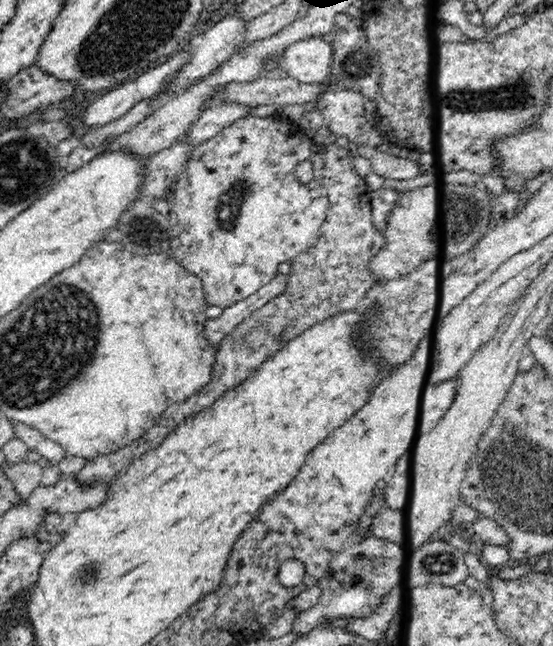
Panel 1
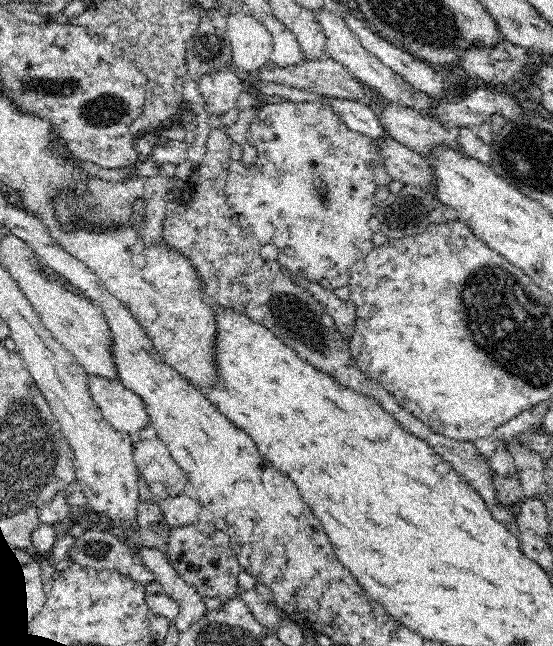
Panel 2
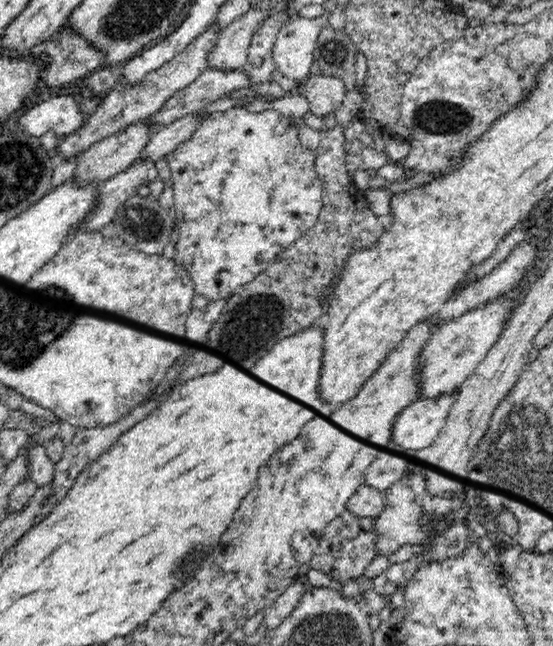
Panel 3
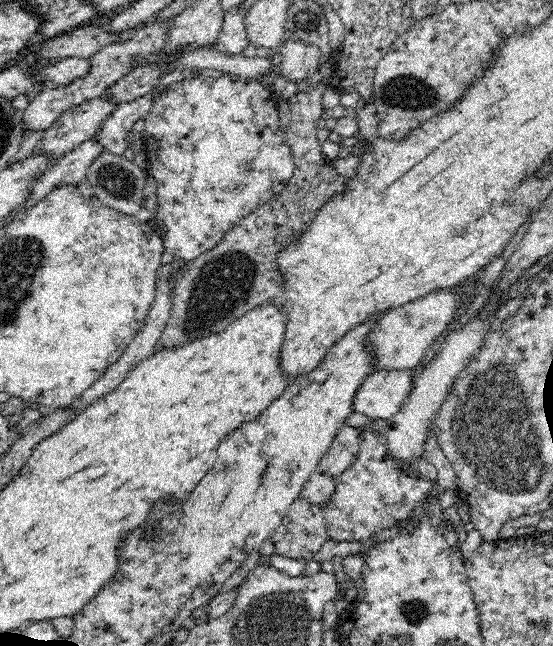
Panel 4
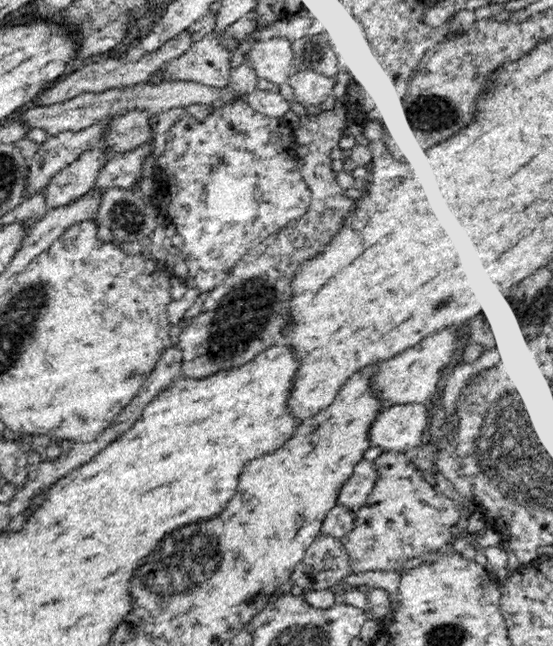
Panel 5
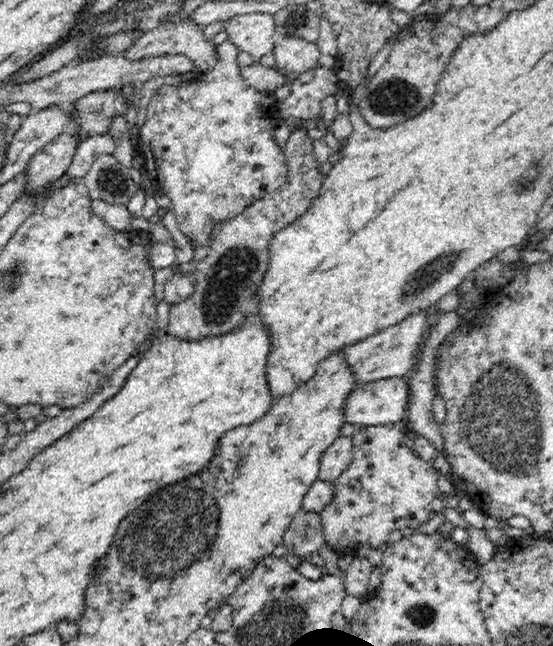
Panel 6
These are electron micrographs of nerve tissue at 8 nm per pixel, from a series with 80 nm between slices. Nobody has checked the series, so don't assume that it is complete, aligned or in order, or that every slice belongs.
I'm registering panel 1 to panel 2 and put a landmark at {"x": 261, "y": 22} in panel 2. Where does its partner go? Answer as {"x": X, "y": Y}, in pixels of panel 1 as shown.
{"x": 290, "y": 38}

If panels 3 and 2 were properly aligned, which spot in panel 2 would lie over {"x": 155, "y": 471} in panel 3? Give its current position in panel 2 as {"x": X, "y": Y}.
{"x": 401, "y": 481}

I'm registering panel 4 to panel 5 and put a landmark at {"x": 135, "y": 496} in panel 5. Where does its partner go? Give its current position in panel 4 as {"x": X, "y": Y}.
{"x": 111, "y": 458}

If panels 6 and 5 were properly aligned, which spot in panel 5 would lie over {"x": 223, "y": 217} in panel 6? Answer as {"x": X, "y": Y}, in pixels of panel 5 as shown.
{"x": 235, "y": 247}

